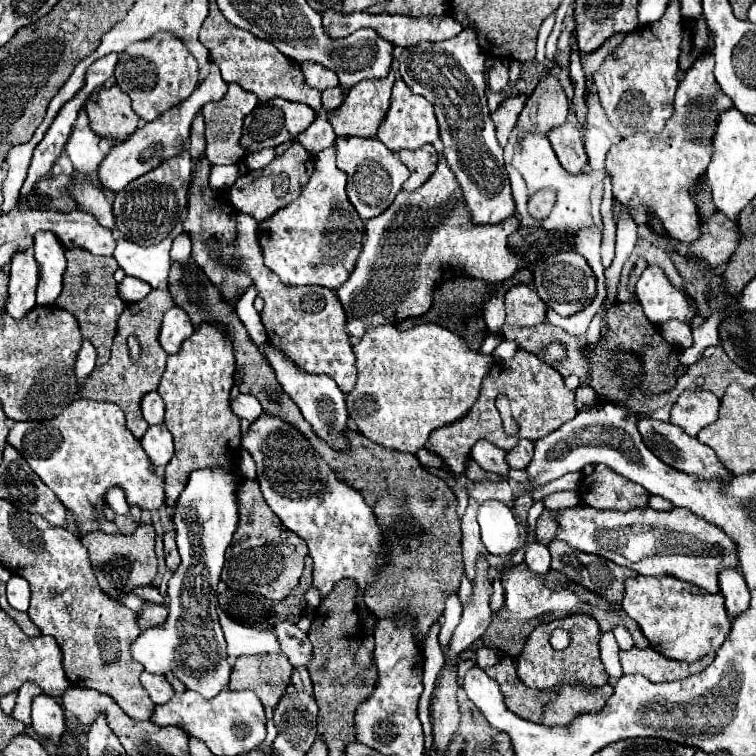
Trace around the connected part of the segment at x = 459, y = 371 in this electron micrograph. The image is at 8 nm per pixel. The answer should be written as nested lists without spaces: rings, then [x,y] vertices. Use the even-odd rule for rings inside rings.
[[[393,324],[369,328],[365,336],[353,346],[353,352],[357,356],[359,376],[355,388],[347,394],[349,416],[365,438],[385,448],[411,454],[415,454],[429,442],[429,436],[435,428],[453,424],[469,412],[479,396],[481,380],[489,374],[495,362],[493,356],[469,350],[467,342],[461,336],[437,324],[413,326],[405,332],[397,330]]]

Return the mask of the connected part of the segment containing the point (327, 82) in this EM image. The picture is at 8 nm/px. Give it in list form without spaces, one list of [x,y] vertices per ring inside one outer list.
[[[297,62],[297,66],[301,68],[301,72],[305,76],[305,82],[311,88],[317,88],[317,90],[322,92],[339,84],[336,73],[325,68],[323,64],[317,64],[317,62]]]

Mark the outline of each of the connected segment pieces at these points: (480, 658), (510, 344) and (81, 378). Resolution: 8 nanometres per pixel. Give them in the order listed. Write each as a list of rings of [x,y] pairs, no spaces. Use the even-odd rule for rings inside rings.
[[[479,648],[477,650],[477,664],[481,666],[481,668],[489,668],[489,666],[493,666],[497,660],[501,658],[501,654],[497,652],[497,650],[493,650],[493,648]]]
[[[503,340],[503,342],[493,350],[493,356],[499,358],[499,360],[511,360],[517,350],[519,350],[519,346],[515,344],[515,340]]]
[[[83,342],[81,350],[77,352],[77,360],[75,360],[75,378],[77,384],[85,384],[85,380],[89,378],[89,374],[95,370],[95,348],[91,342]]]

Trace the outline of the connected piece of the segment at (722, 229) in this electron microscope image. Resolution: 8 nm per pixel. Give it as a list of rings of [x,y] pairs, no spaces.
[[[719,212],[701,226],[701,236],[689,244],[689,258],[703,260],[709,264],[709,268],[717,270],[721,264],[727,264],[737,248],[737,242],[737,224]]]

